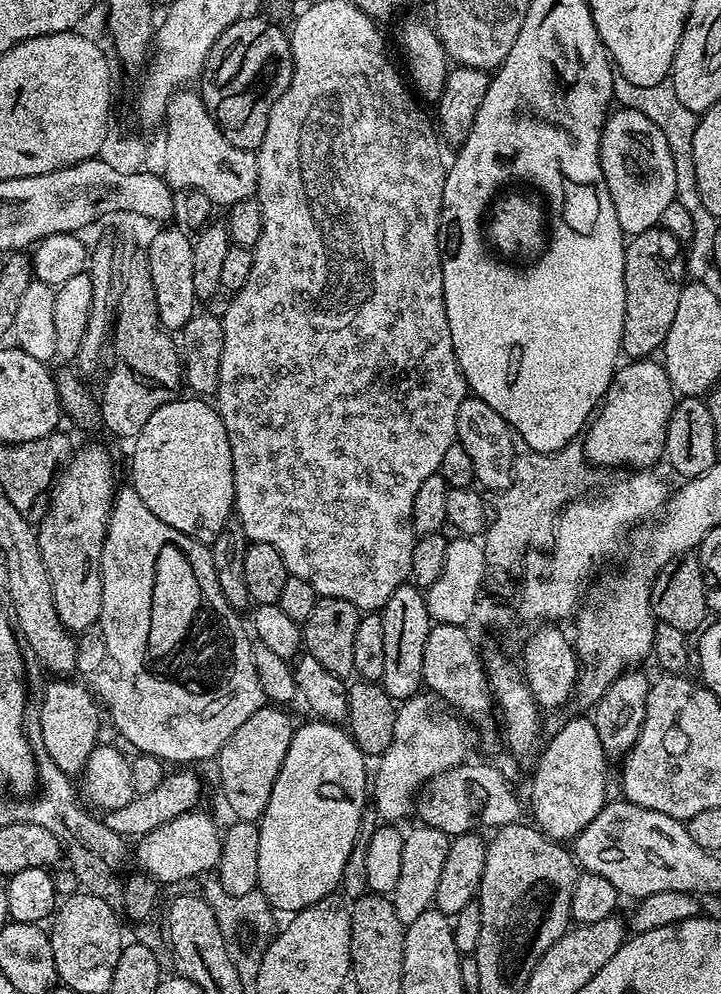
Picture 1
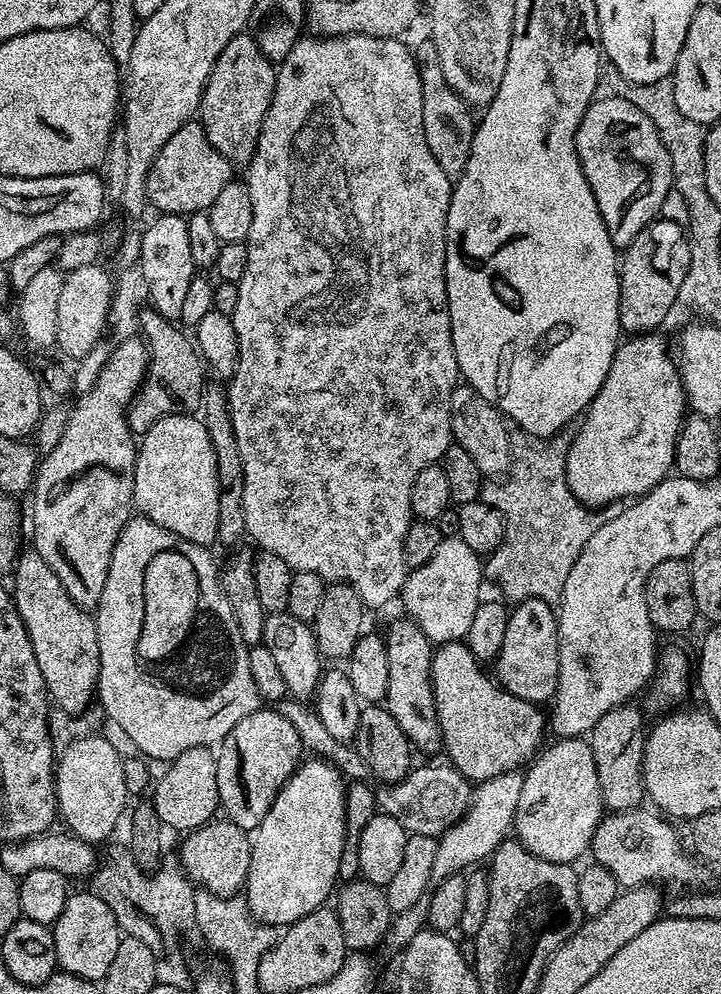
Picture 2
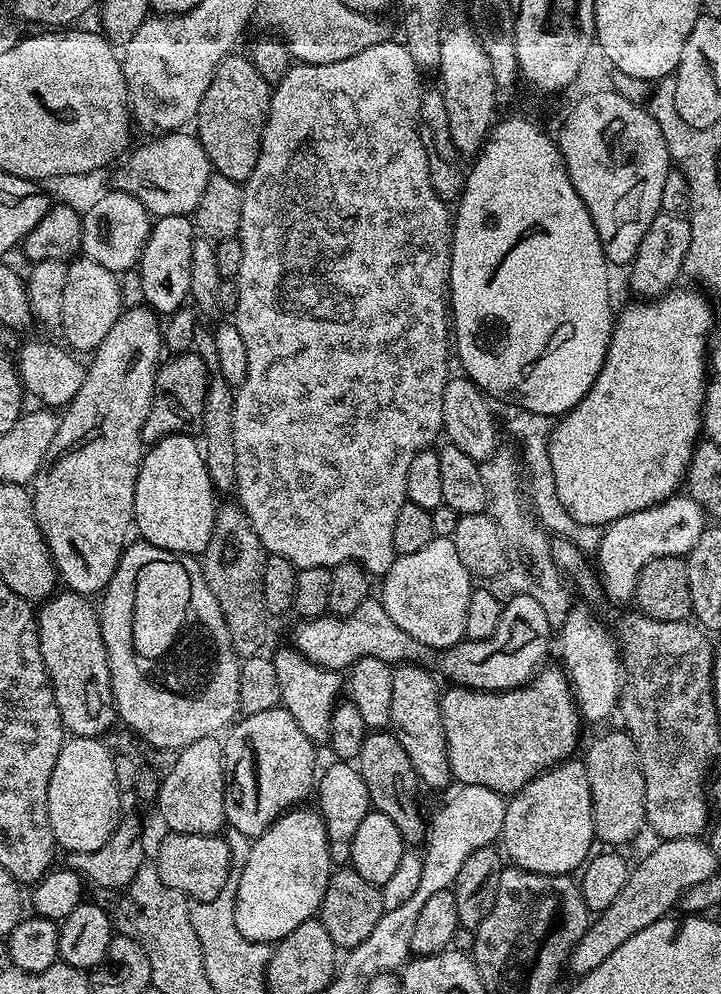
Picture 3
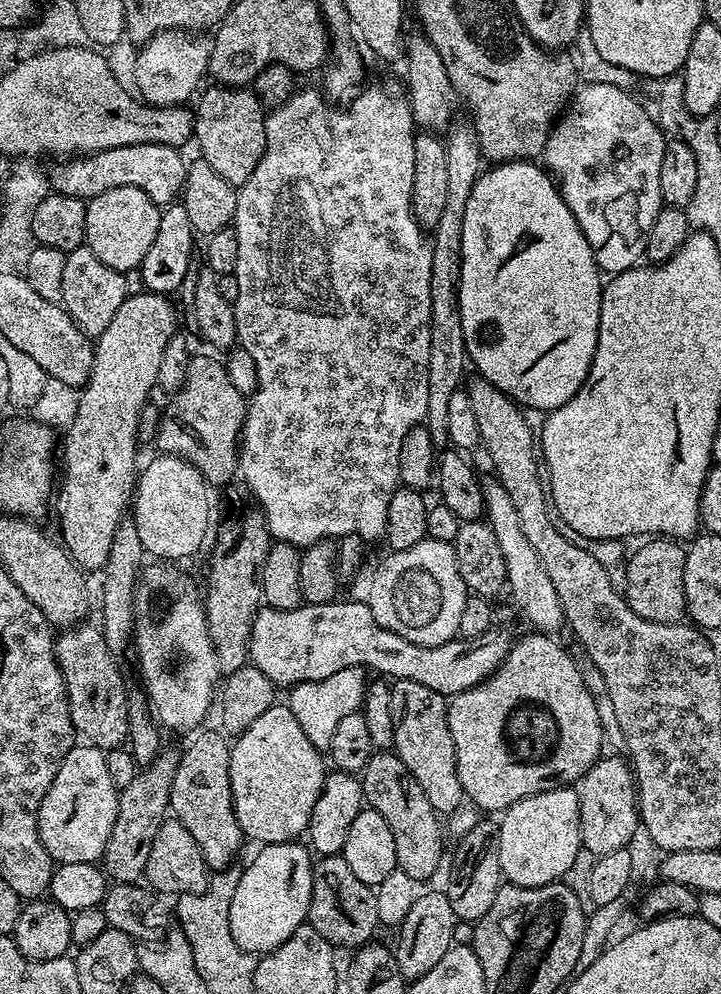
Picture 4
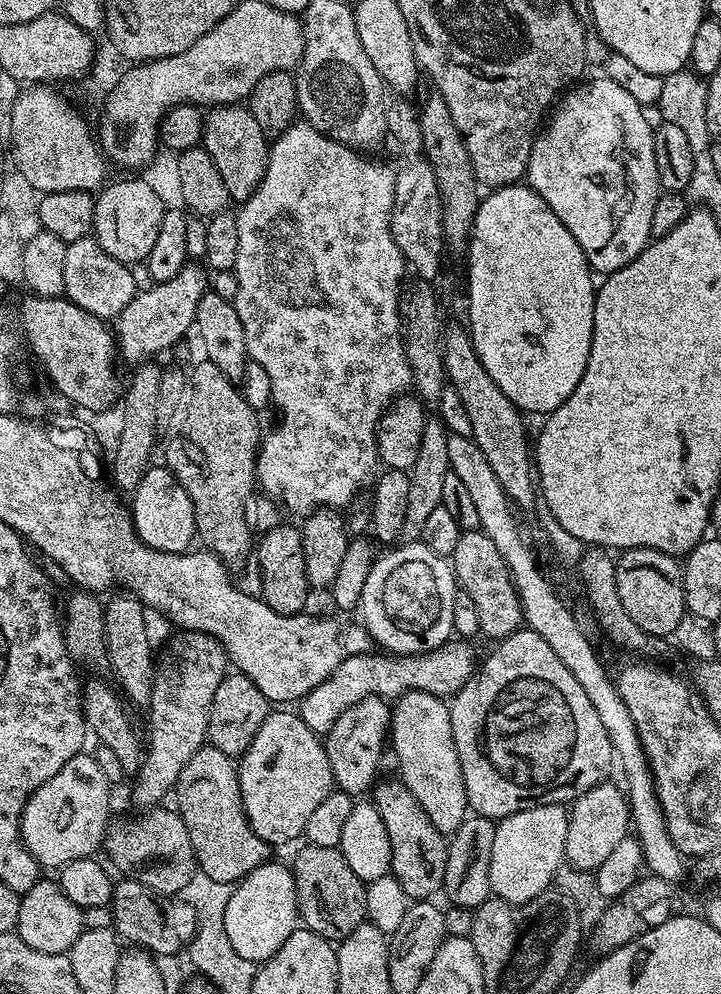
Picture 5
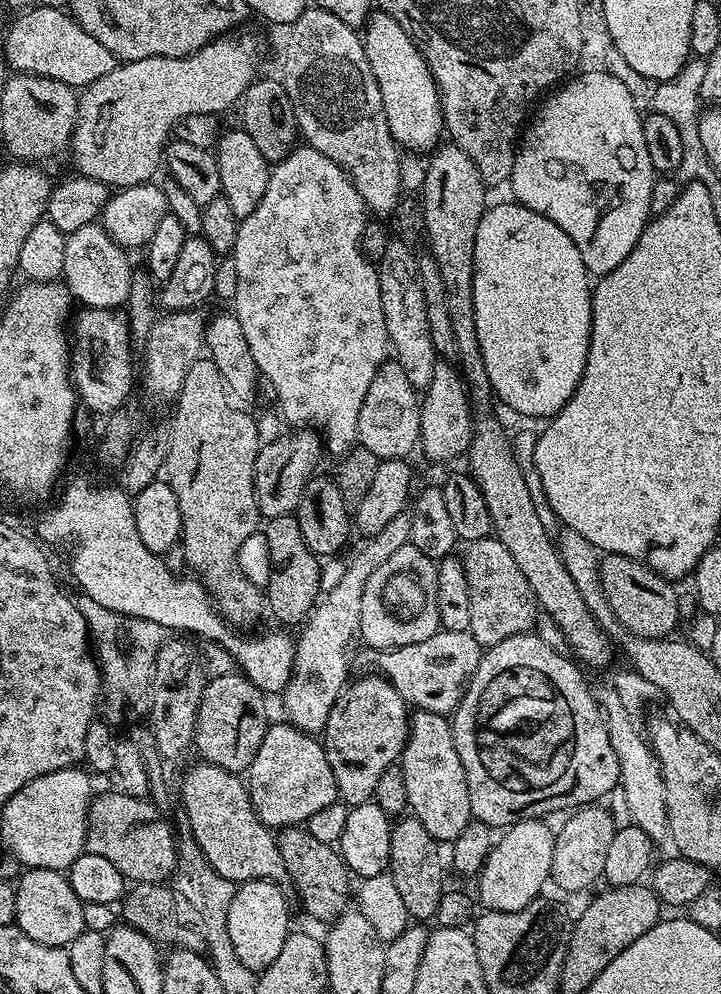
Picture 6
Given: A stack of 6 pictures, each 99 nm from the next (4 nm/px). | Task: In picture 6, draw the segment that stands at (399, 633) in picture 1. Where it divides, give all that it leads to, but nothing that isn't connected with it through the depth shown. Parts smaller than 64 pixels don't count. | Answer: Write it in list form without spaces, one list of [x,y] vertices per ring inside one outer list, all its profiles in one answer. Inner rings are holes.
[[[413,711],[408,725],[408,741],[404,743],[398,766],[402,770],[402,778],[406,778],[406,798],[411,815],[416,816],[418,822],[422,822],[422,826],[426,826],[426,830],[430,830],[430,834],[437,842],[456,840],[458,834],[462,834],[462,830],[466,830],[466,826],[474,817],[470,810],[470,790],[466,786],[462,758],[458,758],[458,750],[454,746],[451,719],[433,712]]]

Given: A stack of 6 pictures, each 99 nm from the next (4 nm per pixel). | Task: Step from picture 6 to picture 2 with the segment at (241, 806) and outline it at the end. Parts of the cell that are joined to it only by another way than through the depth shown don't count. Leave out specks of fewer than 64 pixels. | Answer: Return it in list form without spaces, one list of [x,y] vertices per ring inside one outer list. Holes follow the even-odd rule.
[[[211,747],[186,750],[165,768],[168,769],[165,770],[164,777],[155,781],[150,796],[163,827],[168,830],[173,828],[179,834],[187,834],[204,824],[211,824],[220,808],[216,752]]]

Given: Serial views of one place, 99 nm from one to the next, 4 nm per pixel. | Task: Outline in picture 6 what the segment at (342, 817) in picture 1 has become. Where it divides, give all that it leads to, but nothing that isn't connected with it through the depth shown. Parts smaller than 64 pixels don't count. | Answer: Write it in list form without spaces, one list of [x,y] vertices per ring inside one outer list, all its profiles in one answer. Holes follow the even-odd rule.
[[[245,880],[235,889],[233,900],[230,902],[229,913],[226,914],[226,926],[229,928],[230,942],[233,943],[234,952],[244,966],[254,973],[263,972],[274,958],[282,951],[282,942],[286,942],[290,931],[288,925],[288,900],[284,897],[285,889],[281,885],[269,880]]]

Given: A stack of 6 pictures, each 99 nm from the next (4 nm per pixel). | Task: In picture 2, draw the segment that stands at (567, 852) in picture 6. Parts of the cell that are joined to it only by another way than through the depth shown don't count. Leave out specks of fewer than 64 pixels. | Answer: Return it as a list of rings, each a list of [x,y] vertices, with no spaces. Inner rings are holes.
[[[635,703],[619,704],[610,714],[604,715],[590,733],[594,766],[598,766],[598,786],[609,813],[627,812],[645,799],[644,791],[644,742],[646,723]]]

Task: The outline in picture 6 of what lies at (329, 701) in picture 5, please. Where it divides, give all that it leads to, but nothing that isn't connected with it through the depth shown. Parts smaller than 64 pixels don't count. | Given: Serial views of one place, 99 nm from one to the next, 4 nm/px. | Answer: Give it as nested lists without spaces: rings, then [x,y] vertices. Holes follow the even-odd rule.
[[[441,630],[426,638],[426,642],[414,642],[414,646],[387,650],[365,647],[356,654],[355,667],[375,670],[385,676],[413,709],[451,717],[462,702],[473,674],[478,670],[481,655],[482,645],[472,637],[471,632]]]

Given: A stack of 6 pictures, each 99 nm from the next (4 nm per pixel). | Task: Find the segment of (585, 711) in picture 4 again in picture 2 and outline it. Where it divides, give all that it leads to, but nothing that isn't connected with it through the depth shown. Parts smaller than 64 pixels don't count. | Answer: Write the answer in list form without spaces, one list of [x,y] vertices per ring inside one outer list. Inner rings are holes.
[[[464,642],[439,645],[432,653],[432,689],[442,748],[448,751],[452,767],[473,782],[523,769],[541,751],[544,732],[546,736],[545,709],[504,691],[480,668],[481,661]]]

